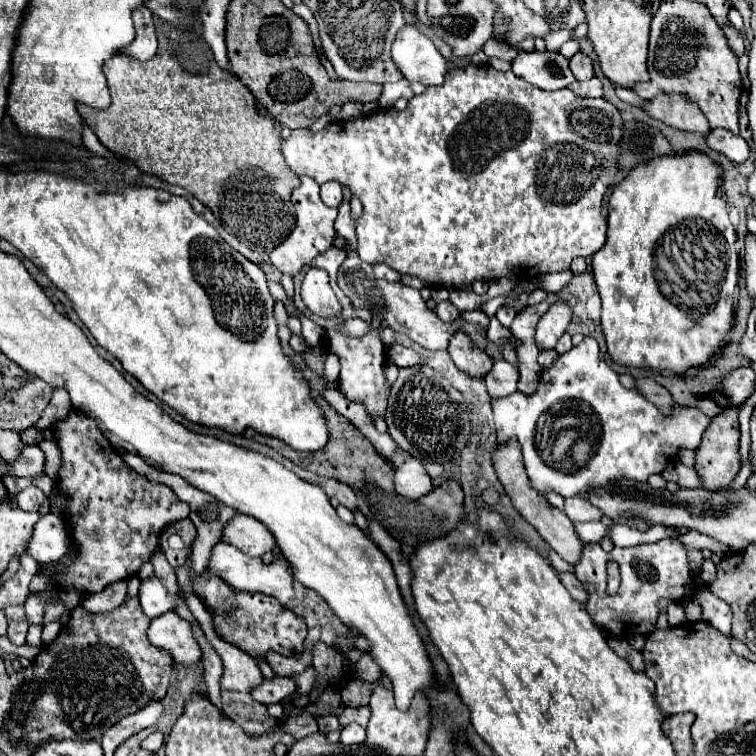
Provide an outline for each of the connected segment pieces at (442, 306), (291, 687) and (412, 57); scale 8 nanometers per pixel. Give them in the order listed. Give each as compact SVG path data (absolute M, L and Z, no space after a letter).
M449 300L439 302L437 308L435 308L435 312L437 312L437 316L439 316L441 320L455 320L455 318L459 318L457 308L453 308L453 304L449 304Z
M275 676L273 680L263 680L263 684L259 688L255 688L251 692L251 696L261 704L275 704L275 702L281 702L287 696L291 696L295 690L297 690L295 680Z
M407 24L393 42L393 60L409 82L439 86L445 82L449 62L443 60L435 44L415 26Z

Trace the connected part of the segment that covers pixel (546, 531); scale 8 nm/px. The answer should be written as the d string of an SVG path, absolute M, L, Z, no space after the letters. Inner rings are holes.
M509 440L503 446L497 446L493 452L493 466L497 470L499 480L505 486L507 496L511 498L513 506L519 510L519 514L545 538L545 542L571 566L577 564L577 560L581 560L581 548L585 546L579 538L579 534L575 532L573 522L565 516L565 512L557 510L555 506L551 506L545 498L541 498L541 494L537 490L531 488L525 466L523 466L523 458L521 458L521 446L517 440Z

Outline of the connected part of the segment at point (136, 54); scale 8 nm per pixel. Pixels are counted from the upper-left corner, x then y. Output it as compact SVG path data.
M145 6L135 8L133 22L135 22L135 40L133 40L133 44L119 48L117 54L123 54L123 56L135 58L135 60L149 60L157 52L157 36L155 36L151 10Z

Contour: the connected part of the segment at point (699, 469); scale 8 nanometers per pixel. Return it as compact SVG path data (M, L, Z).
M725 408L723 414L715 416L711 426L705 430L701 446L695 452L695 472L699 474L701 488L709 492L717 492L727 488L737 472L741 470L741 454L739 454L739 412L733 408Z

